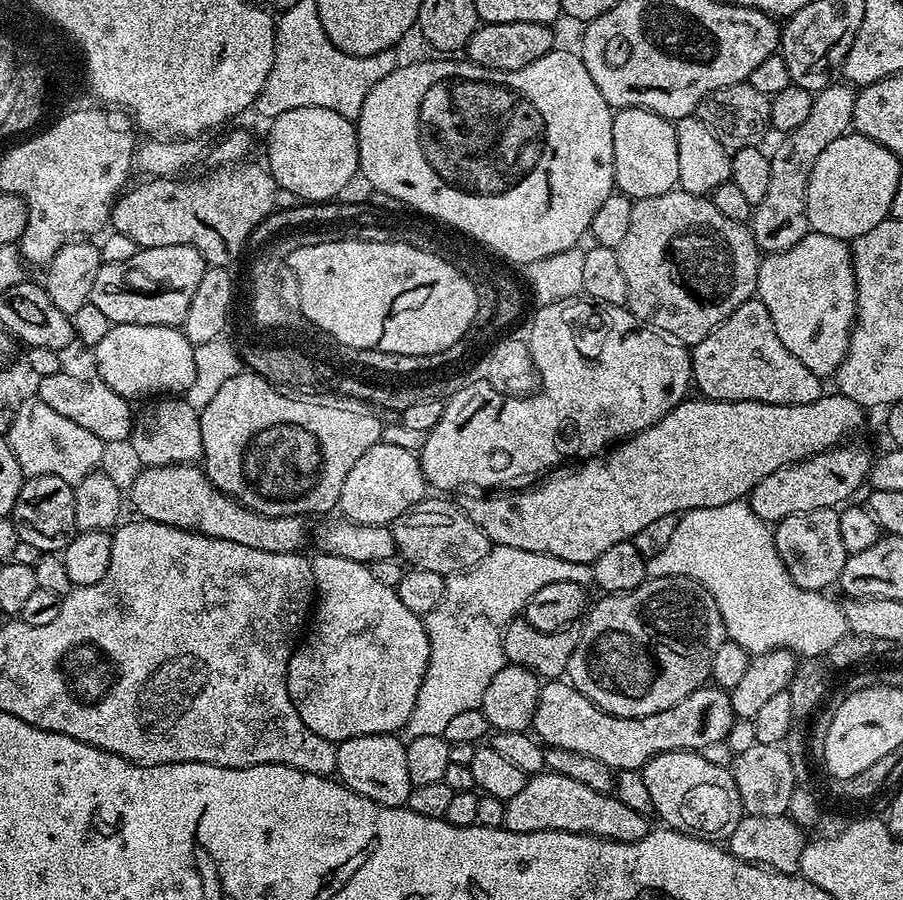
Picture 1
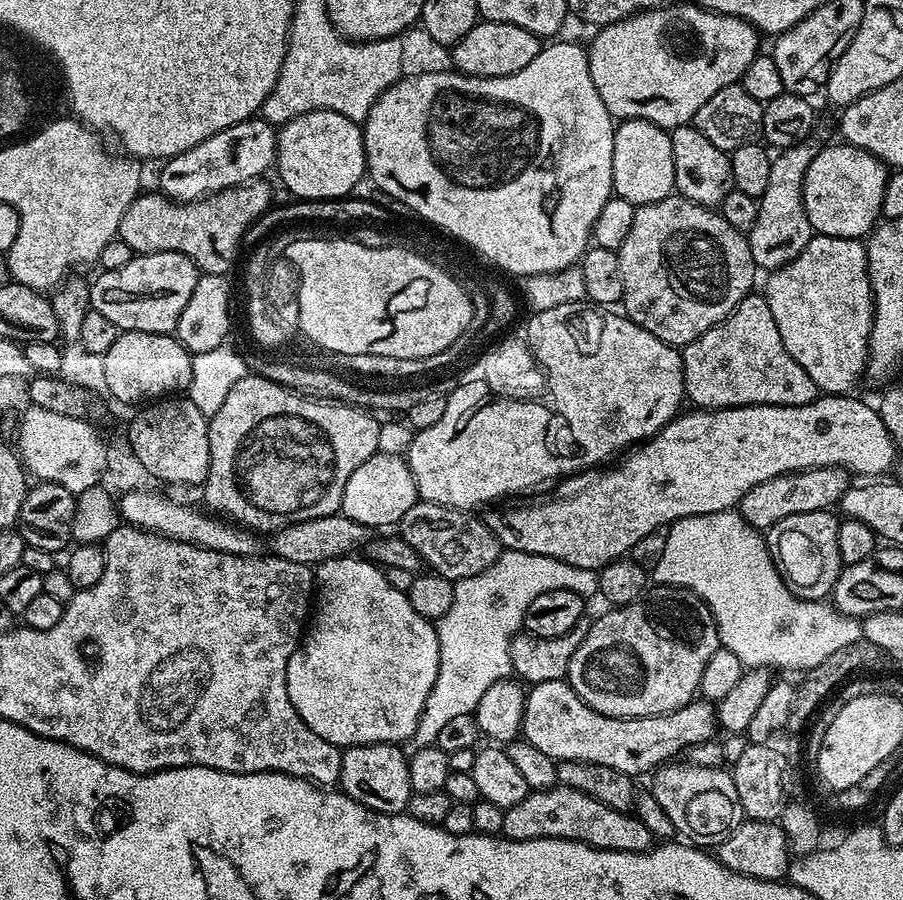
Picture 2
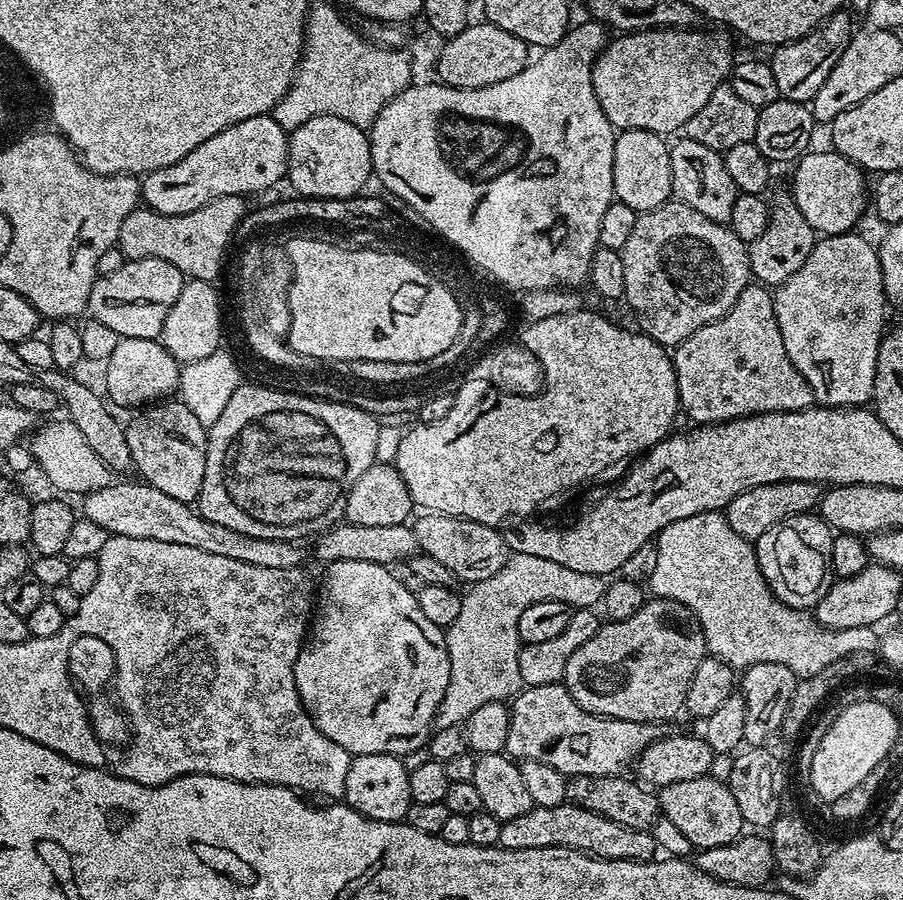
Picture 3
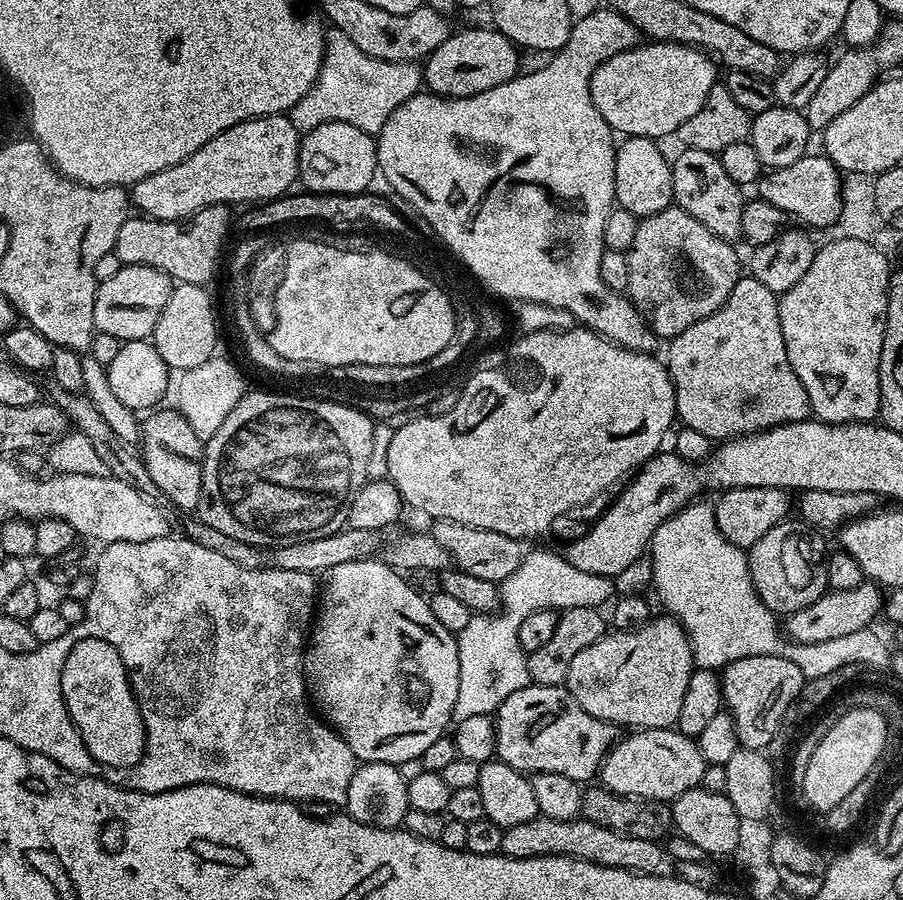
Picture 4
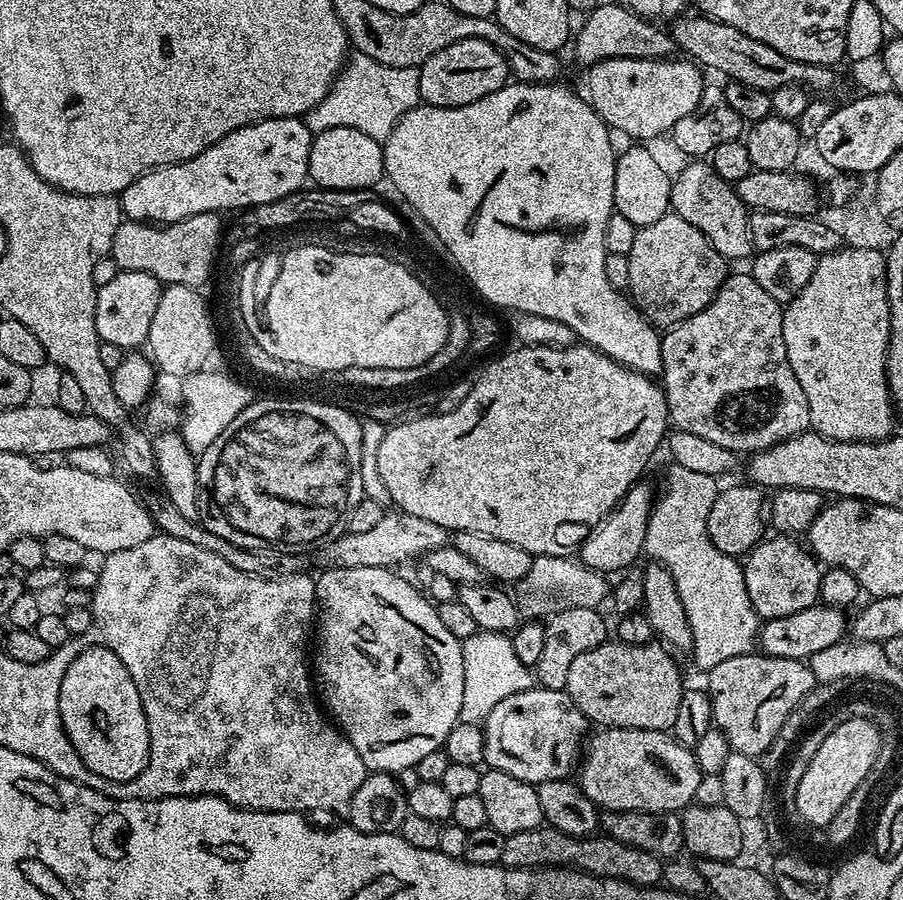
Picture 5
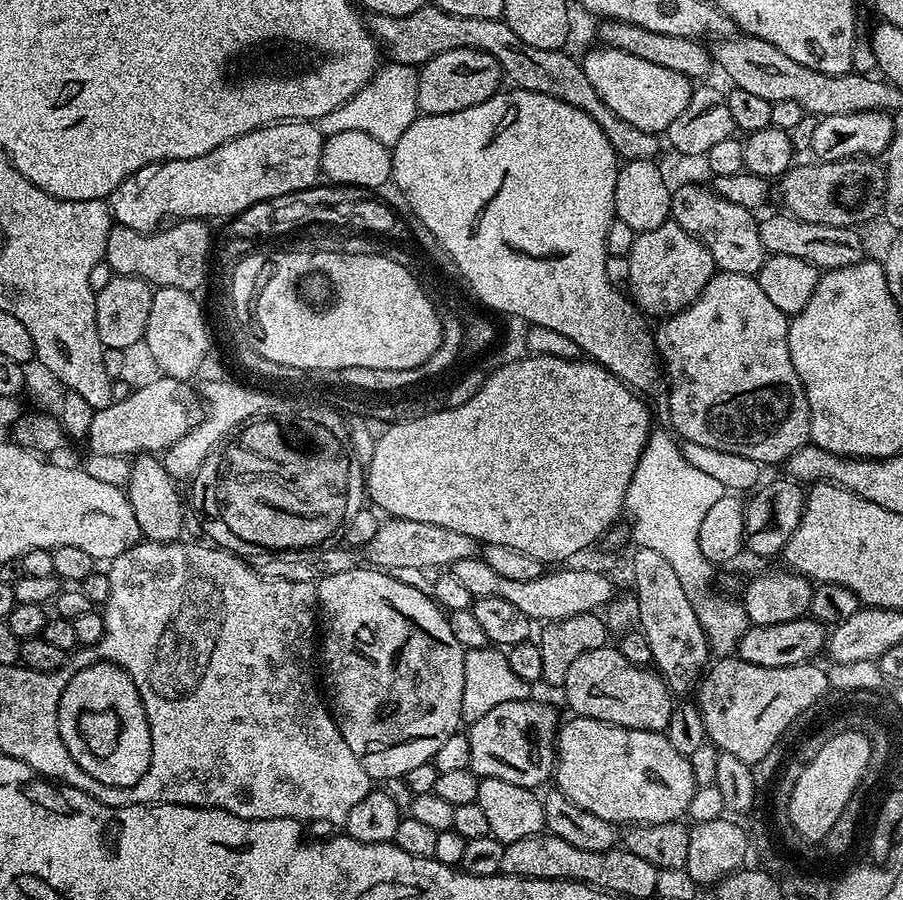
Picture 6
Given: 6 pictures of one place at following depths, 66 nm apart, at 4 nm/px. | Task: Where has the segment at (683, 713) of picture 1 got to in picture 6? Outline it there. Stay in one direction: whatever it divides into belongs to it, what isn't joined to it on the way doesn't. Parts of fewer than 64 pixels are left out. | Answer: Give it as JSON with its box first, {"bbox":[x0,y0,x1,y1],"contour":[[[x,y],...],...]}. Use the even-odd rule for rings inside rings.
{"bbox":[466,698,558,790],"contour":[[[535,698],[502,702],[490,714],[482,714],[482,718],[467,725],[466,735],[470,742],[468,767],[475,776],[502,778],[502,782],[514,782],[514,786],[533,790],[553,779],[558,719],[550,705],[539,704]]]}

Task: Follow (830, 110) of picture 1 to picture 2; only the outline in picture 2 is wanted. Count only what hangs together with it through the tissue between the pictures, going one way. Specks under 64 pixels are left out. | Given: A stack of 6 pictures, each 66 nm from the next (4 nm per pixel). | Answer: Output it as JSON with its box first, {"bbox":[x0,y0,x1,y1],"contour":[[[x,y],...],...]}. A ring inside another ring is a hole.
{"bbox":[746,146,814,270],"contour":[[[804,146],[785,148],[772,156],[770,179],[766,182],[766,190],[758,197],[758,218],[746,234],[757,269],[775,270],[794,262],[794,258],[806,250],[806,242],[813,238],[814,233],[804,209],[804,179],[812,157],[813,153],[807,152]]]}

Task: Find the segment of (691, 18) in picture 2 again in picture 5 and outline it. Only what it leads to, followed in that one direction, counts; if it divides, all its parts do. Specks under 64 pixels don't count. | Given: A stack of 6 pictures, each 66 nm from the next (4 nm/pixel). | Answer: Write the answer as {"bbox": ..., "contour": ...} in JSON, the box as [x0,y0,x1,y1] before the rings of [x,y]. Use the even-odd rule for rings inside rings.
{"bbox":[586,56,706,142],"contour":[[[613,56],[599,60],[587,69],[586,99],[609,129],[625,132],[636,142],[652,142],[648,140],[663,132],[664,135],[671,133],[674,122],[698,106],[698,98],[702,98],[702,90],[706,87],[705,73],[691,59],[676,59]]]}

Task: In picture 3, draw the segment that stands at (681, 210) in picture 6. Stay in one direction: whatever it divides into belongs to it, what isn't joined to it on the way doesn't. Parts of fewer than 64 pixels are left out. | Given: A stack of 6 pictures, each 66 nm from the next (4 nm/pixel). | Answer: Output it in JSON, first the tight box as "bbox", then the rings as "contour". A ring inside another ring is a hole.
{"bbox":[668,138,738,224],"contour":[[[680,138],[668,149],[670,154],[670,174],[672,175],[672,196],[679,203],[690,206],[690,210],[698,210],[703,217],[727,224],[730,214],[734,211],[734,202],[738,189],[734,178],[730,178],[730,170],[726,170],[723,155],[710,146],[702,146],[702,142],[694,142]]]}

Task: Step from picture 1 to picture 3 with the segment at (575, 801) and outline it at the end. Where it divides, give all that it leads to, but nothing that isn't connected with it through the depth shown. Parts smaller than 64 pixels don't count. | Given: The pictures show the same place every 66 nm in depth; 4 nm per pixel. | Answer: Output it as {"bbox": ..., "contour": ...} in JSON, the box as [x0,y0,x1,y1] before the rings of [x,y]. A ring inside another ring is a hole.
{"bbox":[499,802,658,860],"contour":[[[565,802],[552,806],[534,806],[526,814],[518,814],[518,818],[503,821],[499,847],[510,850],[538,850],[546,846],[573,848],[586,852],[589,856],[597,856],[603,860],[651,860],[657,855],[658,847],[651,831],[642,828],[622,826],[622,822],[614,822],[602,814],[594,814],[594,810],[586,810],[582,806]]]}

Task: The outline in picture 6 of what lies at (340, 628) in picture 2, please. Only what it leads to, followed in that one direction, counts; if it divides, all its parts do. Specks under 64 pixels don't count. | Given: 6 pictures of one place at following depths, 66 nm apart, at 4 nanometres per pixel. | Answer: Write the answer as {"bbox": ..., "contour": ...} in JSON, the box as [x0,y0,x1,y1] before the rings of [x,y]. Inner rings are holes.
{"bbox":[316,566,466,782],"contour":[[[358,566],[354,570],[344,570],[342,574],[330,574],[330,578],[322,578],[316,584],[318,616],[322,621],[322,639],[318,644],[318,656],[319,659],[320,656],[324,659],[322,684],[326,689],[326,700],[346,746],[350,746],[350,750],[354,750],[354,758],[358,758],[358,762],[362,762],[362,770],[366,770],[366,774],[376,782],[380,782],[380,780],[399,781],[407,772],[414,770],[414,766],[429,763],[438,754],[442,742],[446,742],[446,738],[453,736],[462,724],[460,715],[462,714],[464,653],[466,650],[460,645],[458,638],[454,638],[448,625],[448,617],[440,605],[427,591],[424,592],[419,592],[414,585],[407,584],[404,578],[397,578],[375,566]]]}

